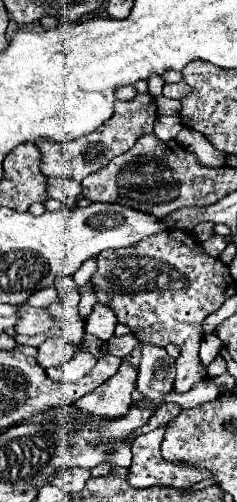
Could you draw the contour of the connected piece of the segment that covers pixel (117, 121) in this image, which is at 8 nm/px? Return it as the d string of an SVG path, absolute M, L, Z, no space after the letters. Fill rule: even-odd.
M137 94L131 102L115 102L115 112L107 124L101 124L95 132L73 140L71 144L37 144L43 160L41 160L41 172L47 178L71 178L75 182L81 182L85 176L105 168L115 156L125 154L133 144L143 136L153 132L153 122L157 118L157 104L151 94Z

